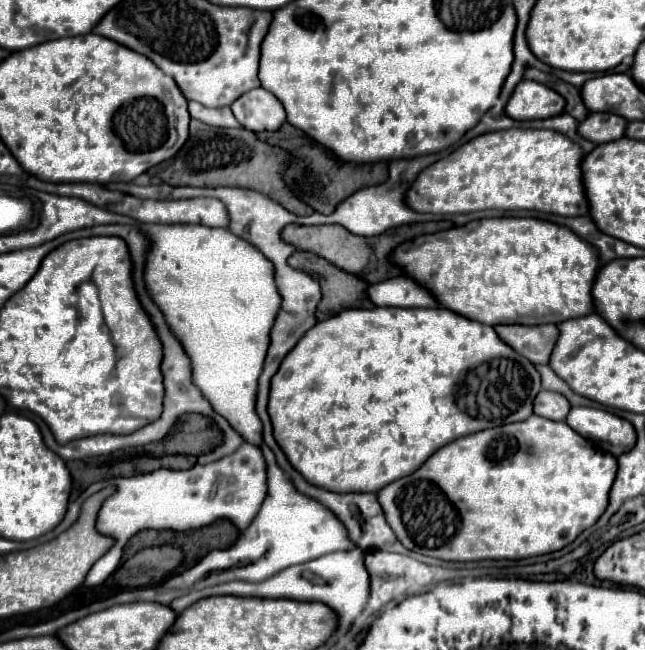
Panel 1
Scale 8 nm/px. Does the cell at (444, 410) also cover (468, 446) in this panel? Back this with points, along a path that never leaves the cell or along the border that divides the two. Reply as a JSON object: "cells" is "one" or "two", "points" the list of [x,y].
{"cells":"two","points":[[418,469],[436,450],[452,443],[454,440],[487,430],[488,428],[497,428],[498,426],[504,426],[504,424],[517,422]]}

